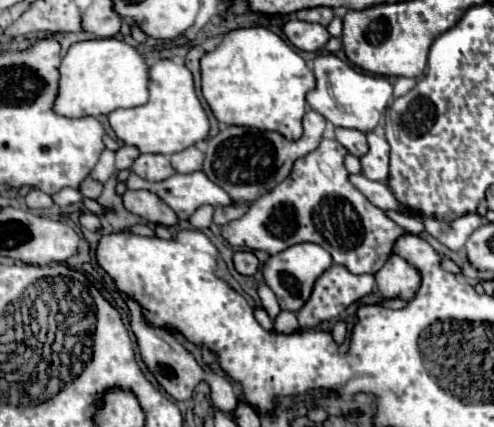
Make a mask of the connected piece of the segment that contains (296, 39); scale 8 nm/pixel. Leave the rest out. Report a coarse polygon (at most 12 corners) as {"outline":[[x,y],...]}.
{"outline":[[289,20],[289,42],[303,52],[323,50],[329,32],[321,24]]}

